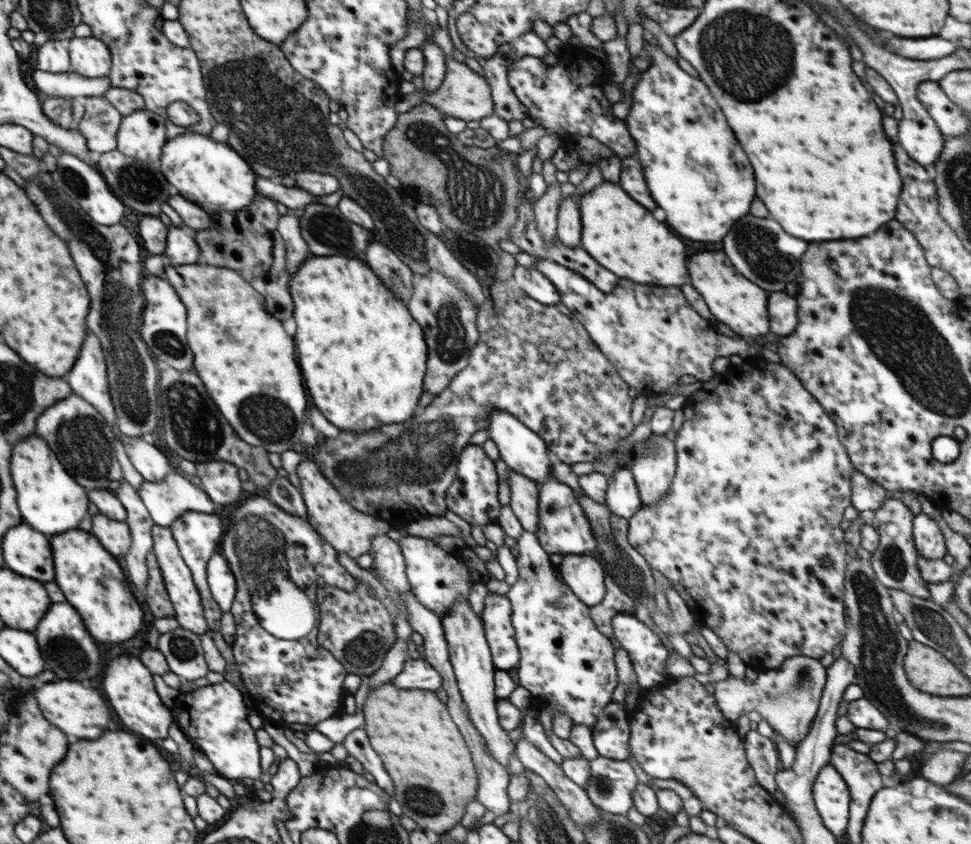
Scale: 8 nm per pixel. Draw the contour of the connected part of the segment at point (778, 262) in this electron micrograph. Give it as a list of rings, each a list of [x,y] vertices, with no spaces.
[[[750,214],[734,224],[734,228],[724,236],[722,244],[724,244],[724,252],[728,254],[736,270],[744,274],[750,282],[756,282],[760,288],[768,292],[778,292],[788,285],[788,282],[796,281],[801,269],[800,258],[808,248],[808,242],[800,238],[792,238],[782,230],[778,222],[754,218]]]

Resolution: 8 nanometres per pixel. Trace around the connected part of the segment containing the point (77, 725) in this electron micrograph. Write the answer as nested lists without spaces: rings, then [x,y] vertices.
[[[48,682],[36,687],[32,696],[37,700],[42,716],[68,736],[74,734],[78,738],[96,740],[108,728],[110,710],[96,688],[84,688],[80,682]]]

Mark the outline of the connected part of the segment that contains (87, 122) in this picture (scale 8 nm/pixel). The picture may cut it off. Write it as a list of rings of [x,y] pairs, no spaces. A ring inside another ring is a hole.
[[[86,96],[85,113],[78,131],[87,138],[93,155],[117,148],[117,134],[121,123],[120,111],[104,96]]]

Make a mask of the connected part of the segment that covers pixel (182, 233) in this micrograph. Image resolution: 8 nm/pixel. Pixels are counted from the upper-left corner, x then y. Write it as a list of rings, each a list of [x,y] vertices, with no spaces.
[[[172,225],[168,230],[168,240],[166,240],[166,248],[164,254],[170,257],[172,264],[188,264],[190,262],[200,262],[200,249],[194,234],[191,230],[186,228],[178,228]]]

